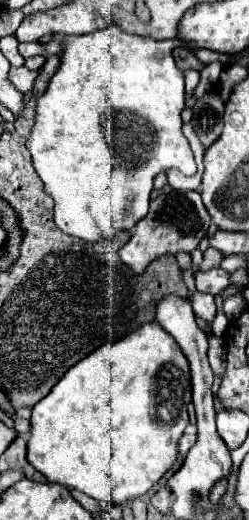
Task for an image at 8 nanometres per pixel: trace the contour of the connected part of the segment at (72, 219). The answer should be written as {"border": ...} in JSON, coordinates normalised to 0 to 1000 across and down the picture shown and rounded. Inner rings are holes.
{"border":[[[434,46],[418,58],[369,62],[369,65],[329,65],[329,69],[257,69],[257,65],[217,65],[225,77],[257,81],[257,100],[249,100],[249,123],[233,146],[209,146],[193,173],[161,185],[153,204],[145,204],[145,238],[129,246],[120,269],[112,269],[112,288],[129,296],[137,323],[153,338],[169,342],[185,369],[217,381],[217,423],[225,435],[289,454],[313,454],[353,465],[402,465],[450,458],[474,442],[522,442],[562,419],[586,415],[594,408],[594,388],[602,388],[602,369],[610,369],[610,346],[627,335],[667,331],[683,323],[723,327],[739,338],[779,338],[787,335],[787,312],[771,300],[771,288],[755,281],[747,262],[731,258],[731,231],[723,219],[747,200],[747,177],[739,177],[739,142],[715,135],[691,112],[691,96],[707,90],[739,88],[743,83],[715,73],[667,77],[618,77],[618,73],[578,73],[546,65],[514,65],[482,58],[466,46]]]}

